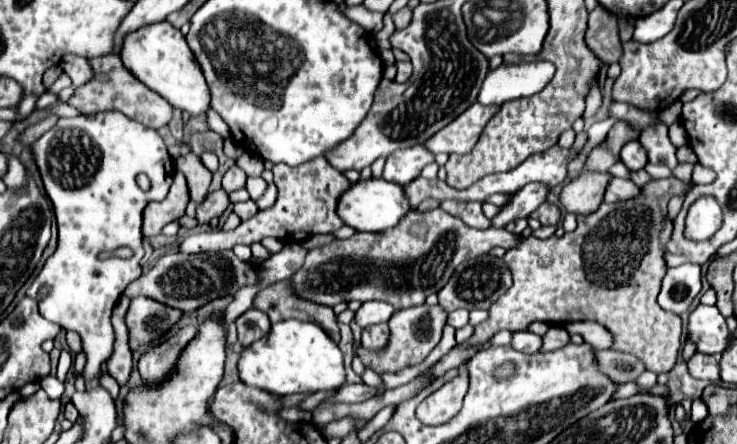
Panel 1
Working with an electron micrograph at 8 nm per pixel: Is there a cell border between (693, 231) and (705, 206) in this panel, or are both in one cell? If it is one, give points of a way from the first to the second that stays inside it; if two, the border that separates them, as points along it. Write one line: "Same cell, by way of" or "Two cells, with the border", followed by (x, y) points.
Same cell, by way of (704, 220)

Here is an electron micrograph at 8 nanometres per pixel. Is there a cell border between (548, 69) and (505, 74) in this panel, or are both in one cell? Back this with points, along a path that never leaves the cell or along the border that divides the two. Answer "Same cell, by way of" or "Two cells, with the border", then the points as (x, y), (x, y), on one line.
Same cell, by way of (531, 79)

